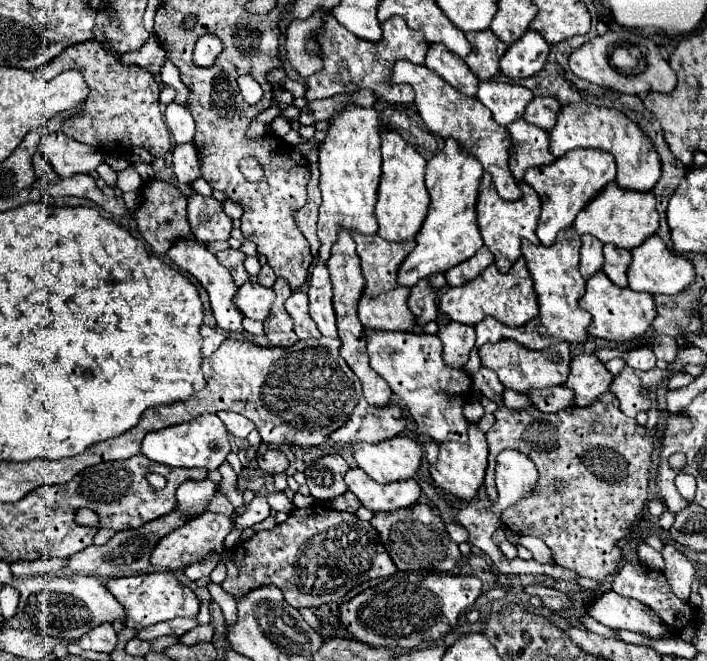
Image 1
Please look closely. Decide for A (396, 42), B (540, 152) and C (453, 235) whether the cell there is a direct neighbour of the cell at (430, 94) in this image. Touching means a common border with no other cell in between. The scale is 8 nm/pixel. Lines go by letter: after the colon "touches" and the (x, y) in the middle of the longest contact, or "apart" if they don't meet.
A: touches (405, 83)
B: touches (508, 157)
C: touches (467, 153)

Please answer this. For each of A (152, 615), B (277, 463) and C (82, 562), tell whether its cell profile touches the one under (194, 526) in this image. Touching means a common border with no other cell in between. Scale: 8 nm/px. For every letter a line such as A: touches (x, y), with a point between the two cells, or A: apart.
A: touches (163, 569)
B: apart
C: touches (161, 538)

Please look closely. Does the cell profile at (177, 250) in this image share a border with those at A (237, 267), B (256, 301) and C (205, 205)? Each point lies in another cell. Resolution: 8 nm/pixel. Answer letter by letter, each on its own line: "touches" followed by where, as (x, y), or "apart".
A: touches (227, 270)
B: touches (236, 306)
C: touches (200, 242)

